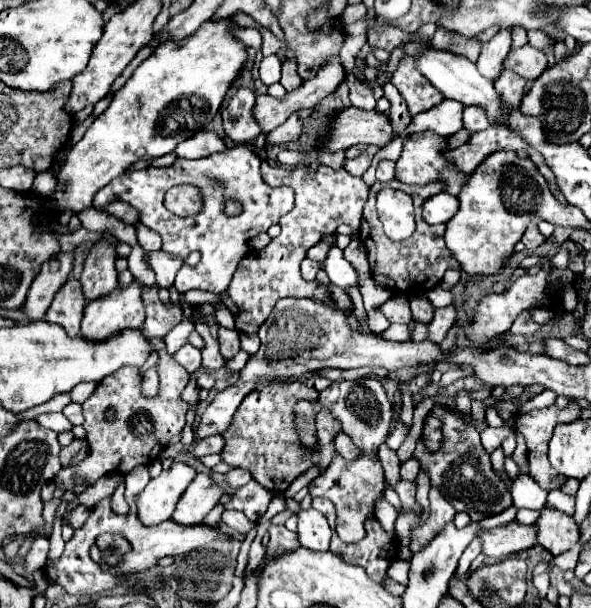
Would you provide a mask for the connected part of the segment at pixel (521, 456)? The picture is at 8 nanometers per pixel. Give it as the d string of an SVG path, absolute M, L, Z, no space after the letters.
M519 431L515 433L515 437L517 437L517 447L515 447L515 453L511 457L513 457L513 461L517 465L523 465L527 461L527 445L525 445L525 439L523 439L523 435Z

